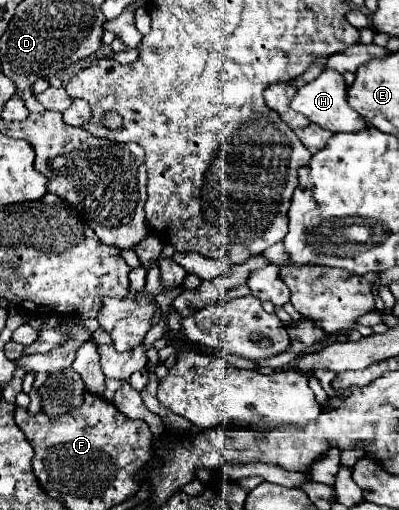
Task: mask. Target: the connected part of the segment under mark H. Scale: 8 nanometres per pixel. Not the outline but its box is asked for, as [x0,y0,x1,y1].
[292,69,366,133]

